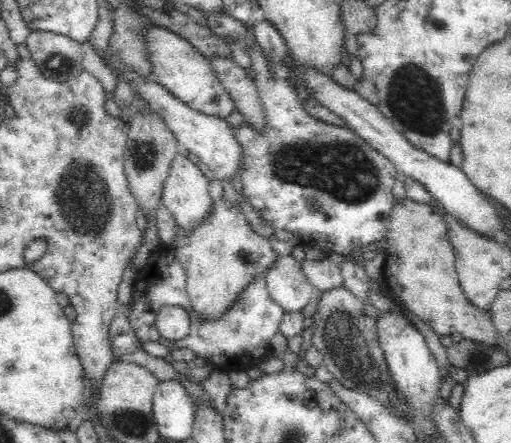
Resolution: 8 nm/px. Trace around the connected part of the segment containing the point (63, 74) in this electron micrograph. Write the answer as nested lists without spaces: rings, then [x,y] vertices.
[[[31,31],[26,39],[26,45],[31,52],[34,64],[40,68],[45,78],[55,81],[65,81],[79,76],[84,71],[81,61],[84,57],[82,53],[82,43],[51,31]]]

